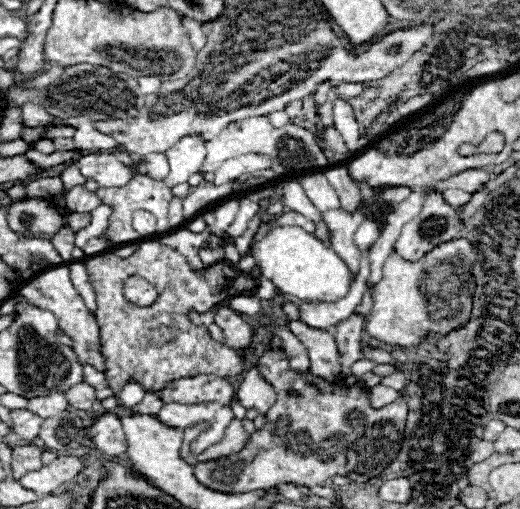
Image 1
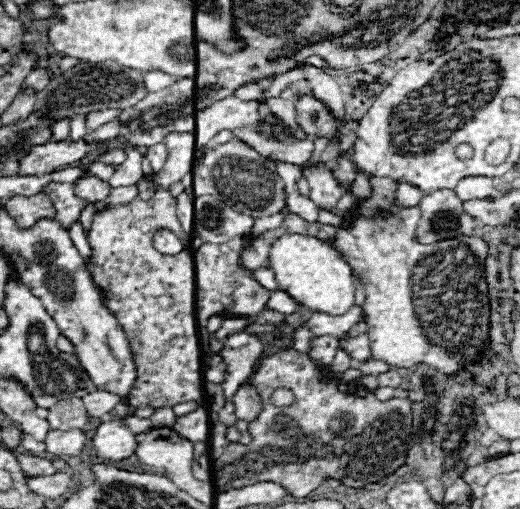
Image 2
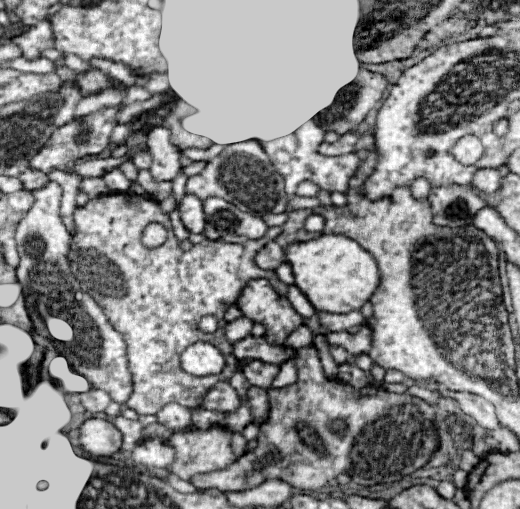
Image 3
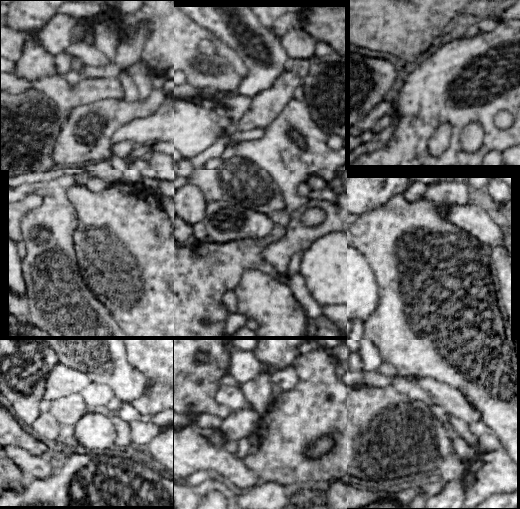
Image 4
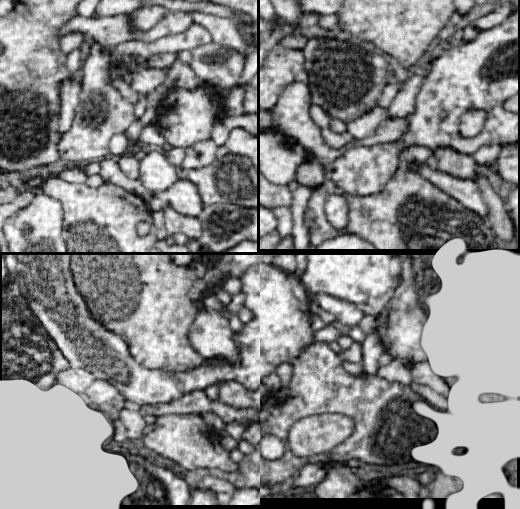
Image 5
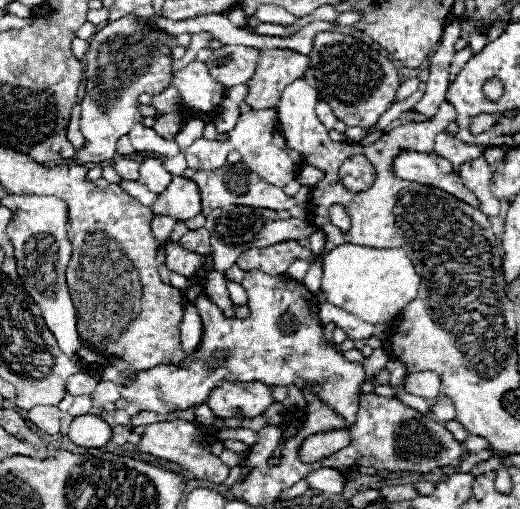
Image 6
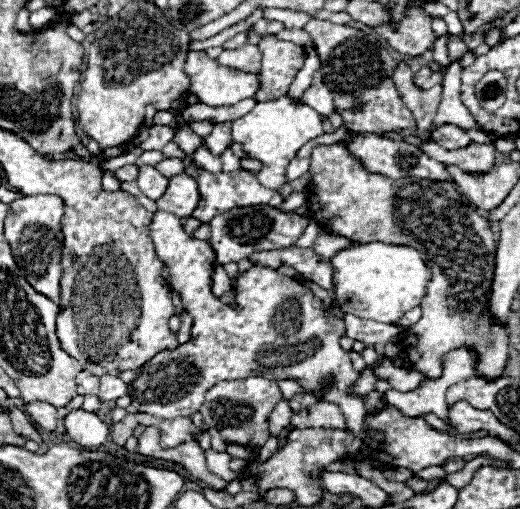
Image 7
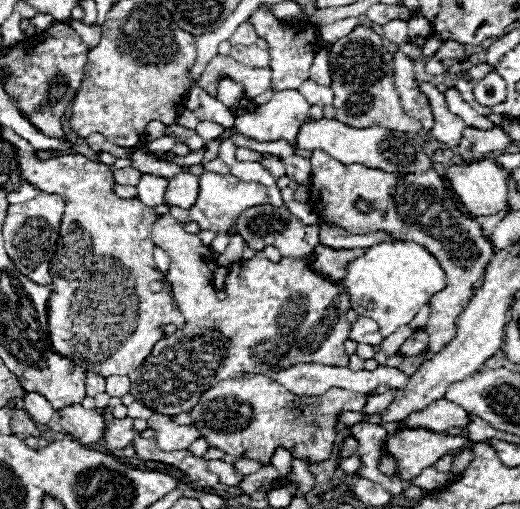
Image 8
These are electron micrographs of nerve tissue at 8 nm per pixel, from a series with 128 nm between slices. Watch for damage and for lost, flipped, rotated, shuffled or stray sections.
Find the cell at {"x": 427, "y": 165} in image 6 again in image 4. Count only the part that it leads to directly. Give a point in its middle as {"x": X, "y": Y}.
{"x": 475, "y": 220}

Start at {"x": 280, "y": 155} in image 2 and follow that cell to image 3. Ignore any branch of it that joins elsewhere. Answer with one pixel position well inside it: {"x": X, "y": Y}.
{"x": 348, "y": 142}

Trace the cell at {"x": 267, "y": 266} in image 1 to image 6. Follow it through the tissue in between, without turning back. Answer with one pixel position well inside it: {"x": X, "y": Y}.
{"x": 376, "y": 284}

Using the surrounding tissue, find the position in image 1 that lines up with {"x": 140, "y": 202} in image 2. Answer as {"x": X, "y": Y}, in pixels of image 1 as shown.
{"x": 135, "y": 214}

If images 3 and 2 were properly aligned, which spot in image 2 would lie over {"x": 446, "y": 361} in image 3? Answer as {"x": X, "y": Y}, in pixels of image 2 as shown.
{"x": 440, "y": 361}

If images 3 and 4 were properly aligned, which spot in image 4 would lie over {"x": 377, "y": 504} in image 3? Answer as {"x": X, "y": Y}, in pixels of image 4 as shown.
{"x": 373, "y": 503}

